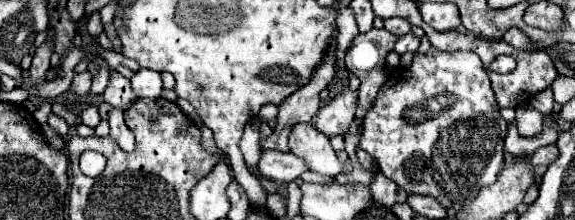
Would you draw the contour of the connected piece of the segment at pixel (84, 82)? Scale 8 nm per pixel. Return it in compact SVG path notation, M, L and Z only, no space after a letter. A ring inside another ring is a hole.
M86 72L84 74L74 74L74 80L72 80L72 92L76 96L86 96L90 92L90 84L92 84L92 76L88 76Z

